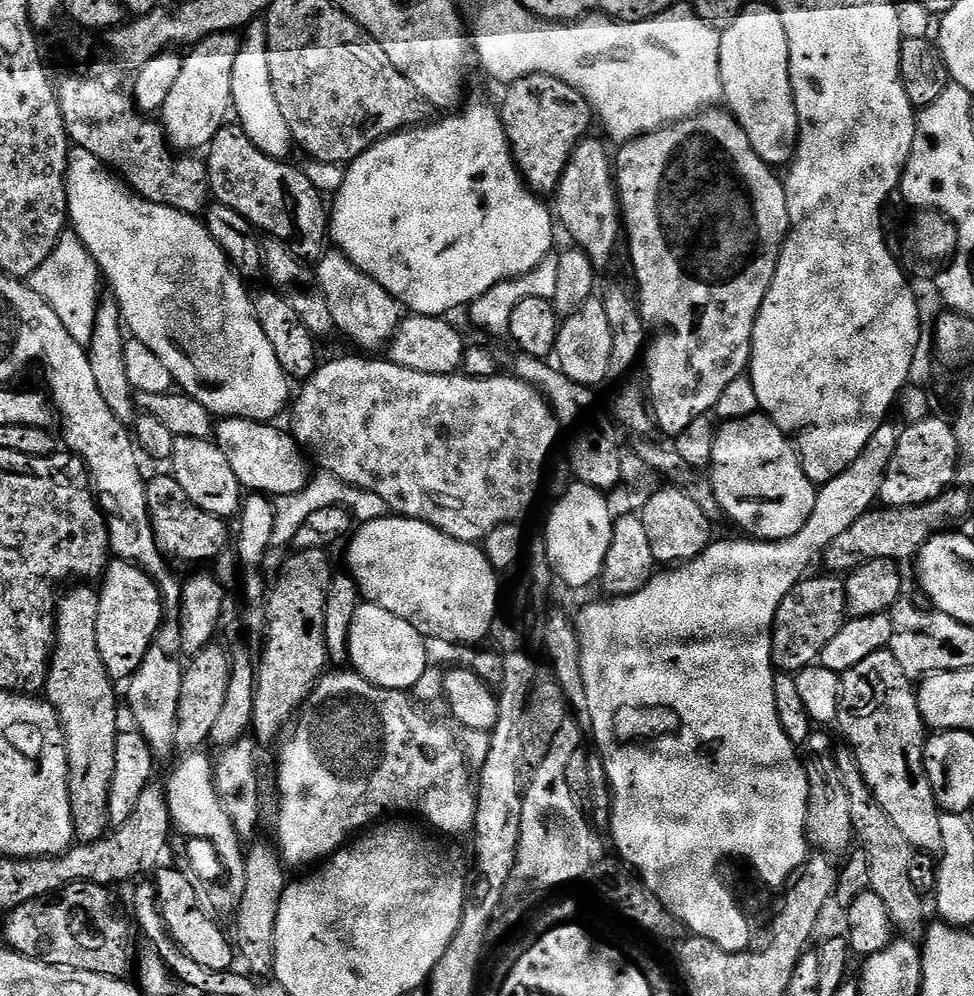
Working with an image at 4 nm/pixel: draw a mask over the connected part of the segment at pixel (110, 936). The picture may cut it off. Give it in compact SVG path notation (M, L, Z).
M81 880L79 884L71 884L63 888L61 892L55 893L42 900L31 900L26 902L22 906L18 906L14 911L9 912L4 924L4 940L3 943L7 947L11 948L14 952L20 952L24 956L29 956L35 960L41 960L47 964L53 964L54 966L66 966L67 968L73 968L74 970L90 970L90 974L106 974L107 976L119 976L121 978L127 977L134 968L134 948L132 952L132 928L128 925L128 918L130 922L130 916L120 909L118 901L112 897L113 889L111 887L102 884L91 884L88 880Z

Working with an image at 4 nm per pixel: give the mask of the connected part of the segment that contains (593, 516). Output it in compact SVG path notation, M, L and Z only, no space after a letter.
M579 482L573 485L565 490L564 497L548 516L546 554L559 579L561 576L572 588L584 588L601 579L612 541L614 511L608 505L609 497L605 493Z

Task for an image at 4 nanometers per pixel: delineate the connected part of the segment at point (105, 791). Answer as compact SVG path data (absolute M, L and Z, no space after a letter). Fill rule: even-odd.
M92 586L76 587L80 588L72 588L68 593L65 591L59 597L56 605L56 643L52 649L52 659L48 665L48 681L45 682L42 692L48 703L54 706L54 710L60 719L60 728L64 731L64 745L68 754L70 814L72 815L72 825L76 831L75 839L86 844L92 844L95 840L100 840L108 835L110 831L110 825L108 825L108 820L110 821L110 786L114 782L114 754L118 751L118 734L121 731L122 724L120 724L120 704L116 701L117 685L112 681L110 674L106 670L106 662L102 662L102 654L98 654L98 602L100 601L100 593Z

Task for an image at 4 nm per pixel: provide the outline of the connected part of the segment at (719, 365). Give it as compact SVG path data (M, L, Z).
M713 106L705 111L699 112L697 116L691 116L685 120L679 120L676 124L670 124L666 128L660 128L656 132L649 132L646 136L637 136L636 139L628 141L627 144L619 145L618 151L614 156L614 179L616 181L616 191L620 197L620 206L622 209L622 220L626 225L626 248L628 244L628 252L632 255L632 272L636 275L636 288L638 293L638 307L640 317L645 328L648 329L648 343L646 345L646 387L648 389L648 399L653 416L656 418L656 425L659 431L665 432L669 438L675 438L682 434L682 430L686 430L686 426L690 426L690 422L694 422L694 418L699 416L707 416L713 411L718 402L718 398L722 398L722 393L726 390L726 386L730 386L730 382L734 382L734 378L745 375L749 371L752 363L752 335L754 334L754 326L756 319L760 313L762 302L766 298L766 294L770 290L770 286L774 282L774 274L778 270L778 262L780 261L780 252L784 249L784 243L788 237L788 203L786 202L786 194L784 193L784 185L781 177L776 177L773 165L766 163L762 158L758 158L758 154L754 150L754 146L750 146L750 138L746 138L746 130L742 130L742 126L736 120L731 112L720 106Z

